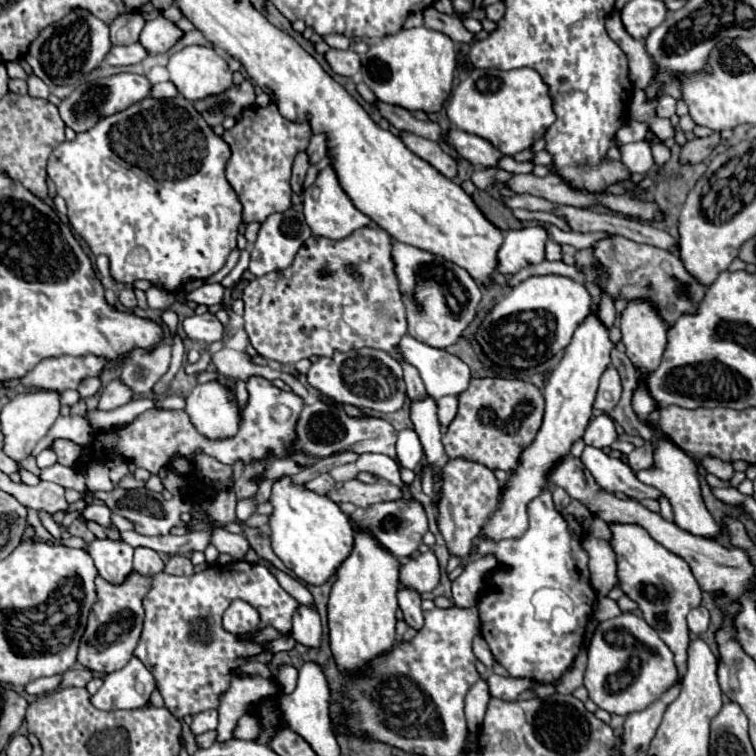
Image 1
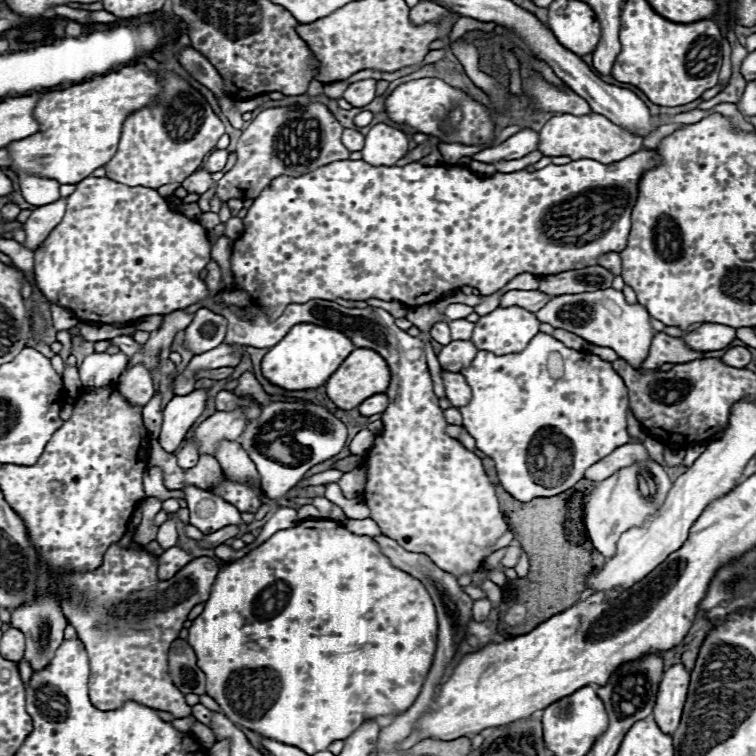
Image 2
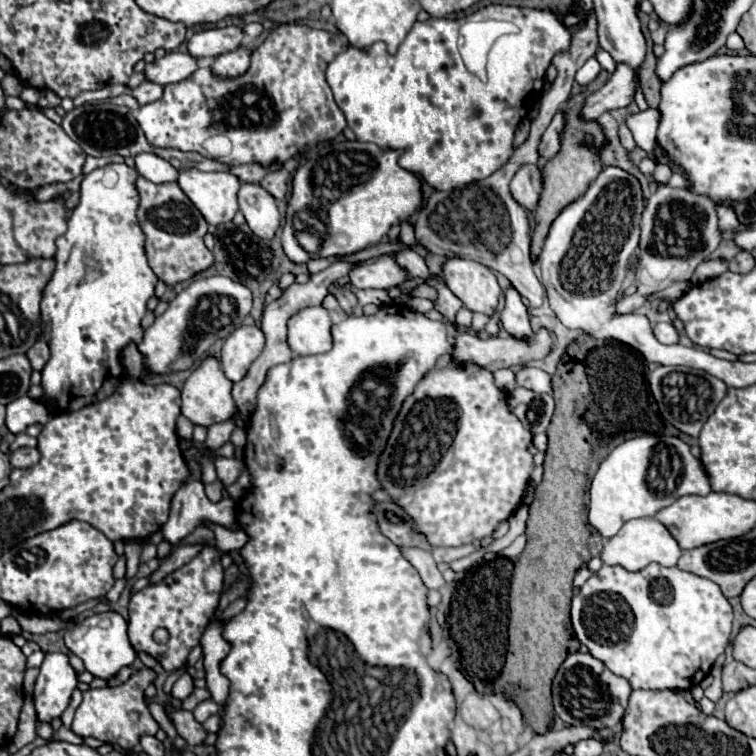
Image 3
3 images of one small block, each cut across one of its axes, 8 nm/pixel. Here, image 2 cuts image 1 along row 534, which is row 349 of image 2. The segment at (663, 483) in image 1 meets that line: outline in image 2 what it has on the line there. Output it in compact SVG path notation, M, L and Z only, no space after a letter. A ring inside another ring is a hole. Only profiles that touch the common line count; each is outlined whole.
M706 322L706 324L698 326L694 332L684 336L686 344L694 350L700 350L700 352L722 350L734 338L736 338L736 328L726 326L726 324L714 324L714 322Z

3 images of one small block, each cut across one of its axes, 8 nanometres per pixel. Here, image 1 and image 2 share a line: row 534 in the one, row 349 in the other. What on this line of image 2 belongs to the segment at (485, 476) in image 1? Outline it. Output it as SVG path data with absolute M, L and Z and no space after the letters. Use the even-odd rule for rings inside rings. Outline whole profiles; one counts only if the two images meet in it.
M454 340L440 350L438 360L444 370L460 372L464 366L468 366L474 360L476 352L478 348L470 340Z

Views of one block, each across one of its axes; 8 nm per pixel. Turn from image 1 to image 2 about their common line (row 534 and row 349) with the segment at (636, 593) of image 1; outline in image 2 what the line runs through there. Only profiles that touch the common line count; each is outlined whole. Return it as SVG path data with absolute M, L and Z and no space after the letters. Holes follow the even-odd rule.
M614 288L556 296L542 310L538 310L536 316L540 322L548 322L556 328L552 332L552 336L556 340L568 342L568 332L574 332L590 344L612 348L622 360L626 360L634 368L640 368L642 362L646 360L646 354L650 354L650 344L656 334L646 306L642 306L638 302L628 304L622 290L614 290Z

